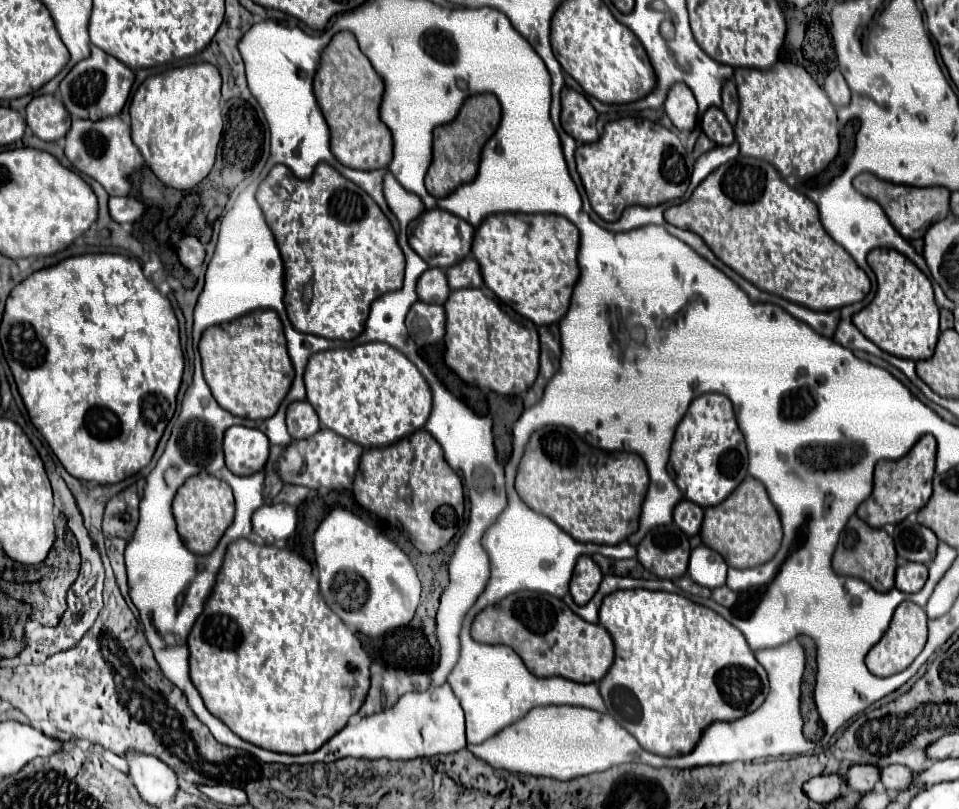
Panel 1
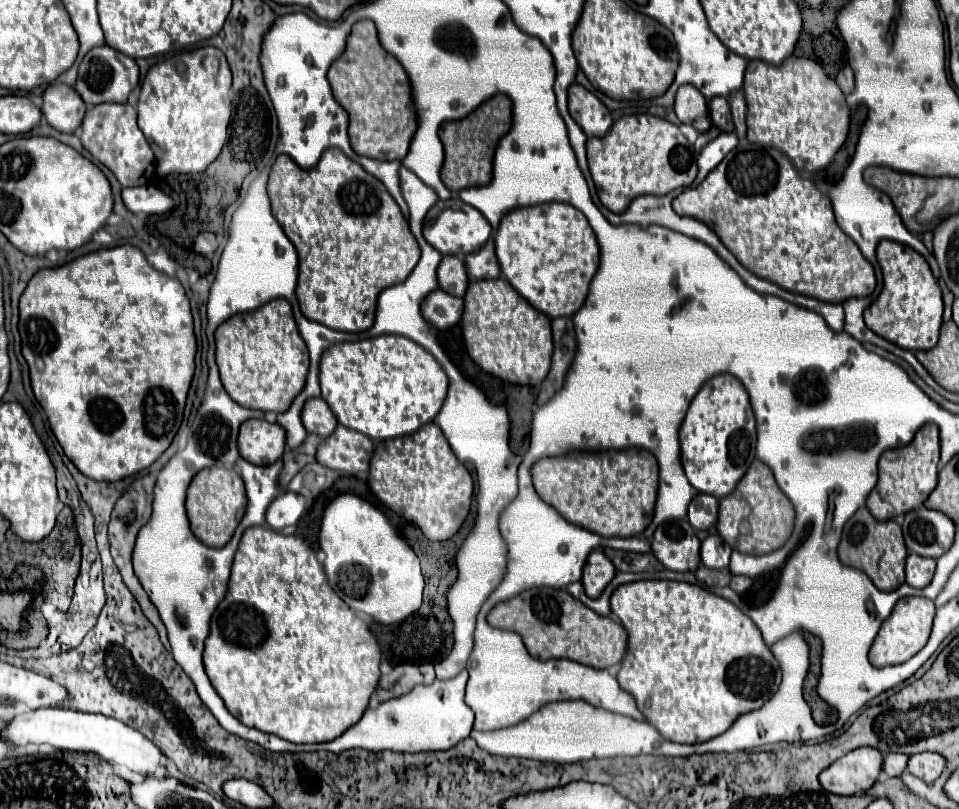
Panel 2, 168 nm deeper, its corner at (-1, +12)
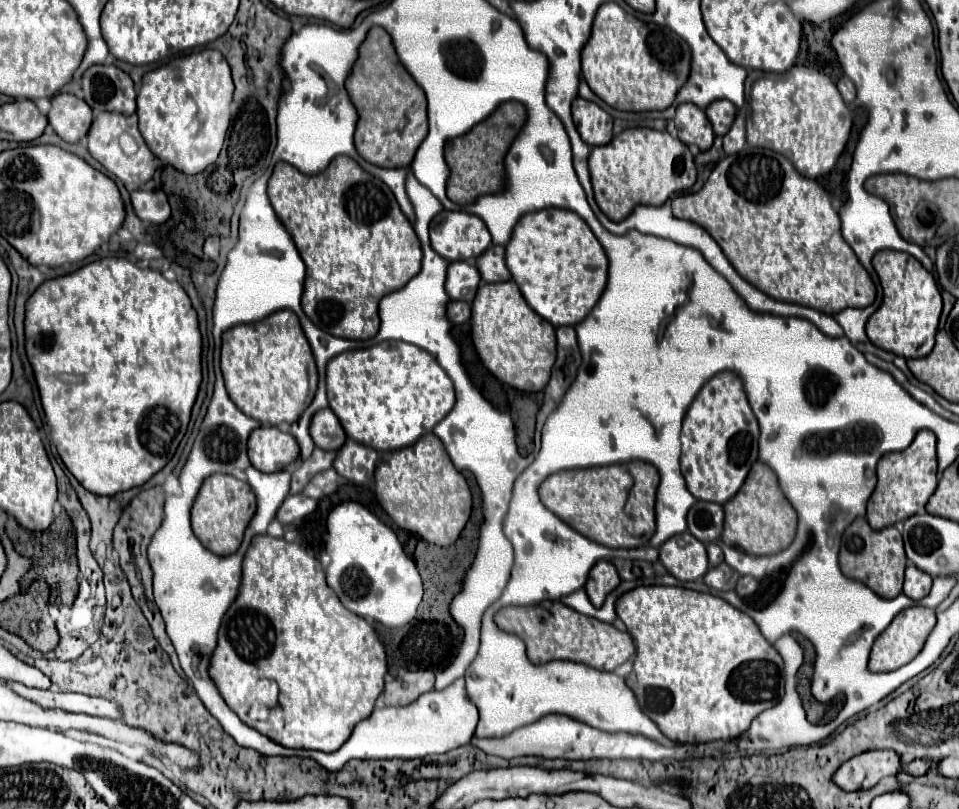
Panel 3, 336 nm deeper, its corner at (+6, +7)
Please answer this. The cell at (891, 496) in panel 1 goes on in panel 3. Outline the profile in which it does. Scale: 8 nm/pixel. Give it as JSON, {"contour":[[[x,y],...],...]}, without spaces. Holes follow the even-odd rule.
{"contour":[[[920,431],[908,449],[898,453],[888,453],[878,463],[878,485],[868,501],[866,519],[872,529],[884,529],[898,521],[904,521],[918,513],[936,491],[936,435],[932,431]]]}

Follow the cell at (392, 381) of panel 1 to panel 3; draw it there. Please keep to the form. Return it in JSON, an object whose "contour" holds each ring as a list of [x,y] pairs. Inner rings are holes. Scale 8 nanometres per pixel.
{"contour":[[[402,341],[378,343],[370,349],[348,351],[334,357],[328,363],[326,389],[328,389],[330,409],[340,419],[348,437],[376,451],[394,451],[394,449],[414,445],[422,435],[432,433],[432,429],[452,411],[456,401],[454,383],[438,365],[438,361],[424,349]]]}

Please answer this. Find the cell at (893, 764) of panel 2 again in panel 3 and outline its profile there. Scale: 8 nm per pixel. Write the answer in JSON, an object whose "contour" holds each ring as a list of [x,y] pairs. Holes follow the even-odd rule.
{"contour":[[[914,759],[910,765],[906,765],[904,767],[906,769],[906,773],[910,773],[910,775],[924,775],[924,773],[928,773],[928,769],[930,769],[930,761],[928,759]]]}

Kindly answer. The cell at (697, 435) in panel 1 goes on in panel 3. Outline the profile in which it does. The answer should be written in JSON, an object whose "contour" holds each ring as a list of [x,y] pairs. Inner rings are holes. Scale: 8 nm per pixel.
{"contour":[[[722,371],[722,373],[714,375],[692,401],[692,405],[684,417],[684,425],[682,425],[680,465],[682,465],[682,475],[686,479],[690,493],[696,499],[712,501],[712,503],[726,503],[728,499],[732,499],[738,493],[738,489],[742,487],[752,463],[758,459],[758,435],[760,435],[758,421],[750,409],[742,379],[734,371]]]}

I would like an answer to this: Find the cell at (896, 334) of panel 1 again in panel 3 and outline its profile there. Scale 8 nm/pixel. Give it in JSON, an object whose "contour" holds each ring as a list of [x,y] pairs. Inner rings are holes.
{"contour":[[[880,251],[876,253],[872,265],[884,289],[884,301],[866,323],[868,339],[876,347],[892,351],[904,359],[928,355],[934,347],[934,335],[942,313],[942,295],[936,279],[922,267],[918,259],[908,253]]]}

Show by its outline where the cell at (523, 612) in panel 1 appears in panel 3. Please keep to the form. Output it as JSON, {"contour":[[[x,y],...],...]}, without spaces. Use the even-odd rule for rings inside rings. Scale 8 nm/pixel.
{"contour":[[[542,601],[530,607],[504,607],[496,613],[494,621],[500,629],[518,635],[526,643],[532,663],[568,659],[576,663],[586,663],[600,671],[614,671],[636,653],[630,633],[618,631],[610,623],[580,615],[578,611],[566,607],[560,601]]]}

